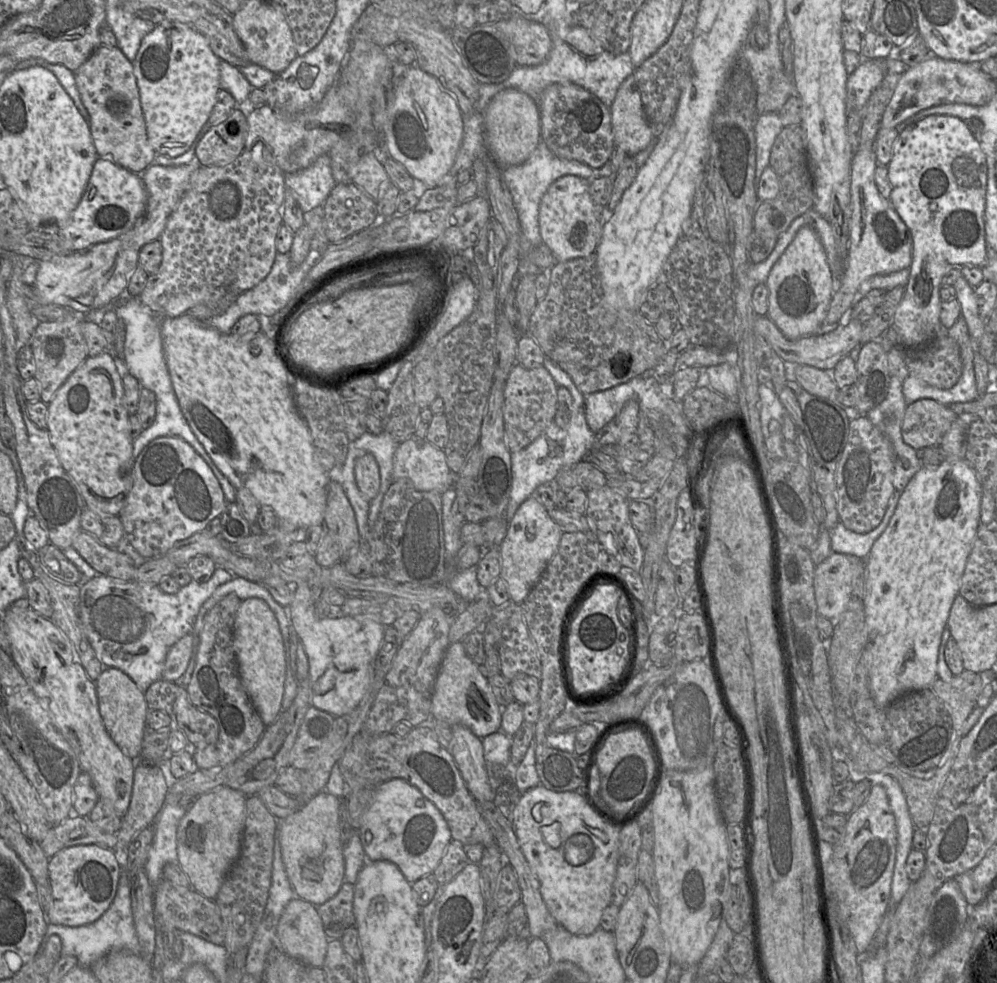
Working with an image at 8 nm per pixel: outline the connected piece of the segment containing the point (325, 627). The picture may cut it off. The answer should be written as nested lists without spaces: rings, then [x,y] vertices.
[[[299,584],[294,592],[294,599],[287,607],[292,628],[303,644],[309,663],[309,680],[311,690],[311,705],[333,716],[342,716],[352,711],[364,697],[371,681],[371,665],[379,651],[384,638],[385,628],[368,618],[357,618],[335,614],[328,618],[318,618],[315,613],[315,603],[311,598],[310,586]]]

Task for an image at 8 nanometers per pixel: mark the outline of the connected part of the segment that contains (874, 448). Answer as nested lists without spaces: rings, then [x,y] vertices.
[[[861,415],[850,421],[849,435],[836,469],[837,512],[839,522],[855,533],[864,534],[875,529],[882,521],[890,497],[895,491],[893,485],[894,453],[886,436],[870,421]]]

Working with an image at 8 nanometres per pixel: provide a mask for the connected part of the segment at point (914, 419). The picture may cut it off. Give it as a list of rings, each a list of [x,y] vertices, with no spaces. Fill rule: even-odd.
[[[924,398],[907,405],[902,422],[902,437],[915,450],[939,446],[943,435],[958,418],[948,406]]]

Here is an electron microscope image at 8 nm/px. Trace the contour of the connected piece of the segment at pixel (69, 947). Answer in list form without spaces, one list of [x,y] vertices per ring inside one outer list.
[[[121,870],[116,895],[109,908],[96,921],[81,926],[47,924],[41,948],[52,935],[57,935],[61,939],[61,956],[73,955],[77,958],[78,965],[83,967],[89,967],[112,950],[126,949],[132,953],[140,954],[141,946],[133,920],[130,880],[127,873]]]

